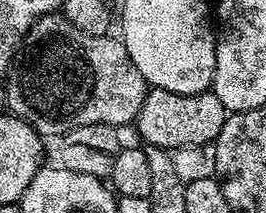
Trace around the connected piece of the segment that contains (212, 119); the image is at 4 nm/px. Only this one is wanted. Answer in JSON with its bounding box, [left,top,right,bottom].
[134,87,229,150]

